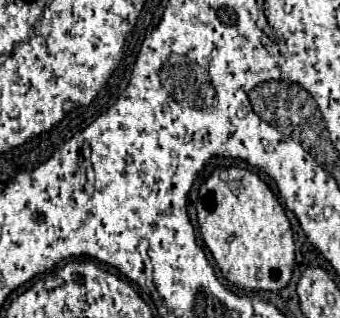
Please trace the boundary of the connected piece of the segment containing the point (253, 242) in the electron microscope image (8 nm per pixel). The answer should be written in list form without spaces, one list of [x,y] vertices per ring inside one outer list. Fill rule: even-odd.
[[[240,167],[214,169],[200,187],[196,211],[202,239],[230,283],[248,291],[278,291],[288,285],[294,267],[290,221],[272,189],[256,173]]]

